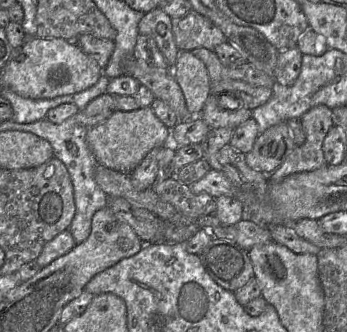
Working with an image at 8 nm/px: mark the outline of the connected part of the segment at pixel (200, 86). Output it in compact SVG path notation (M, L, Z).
M179 50L172 69L192 117L200 117L201 111L210 95L210 78L204 63L191 51Z

